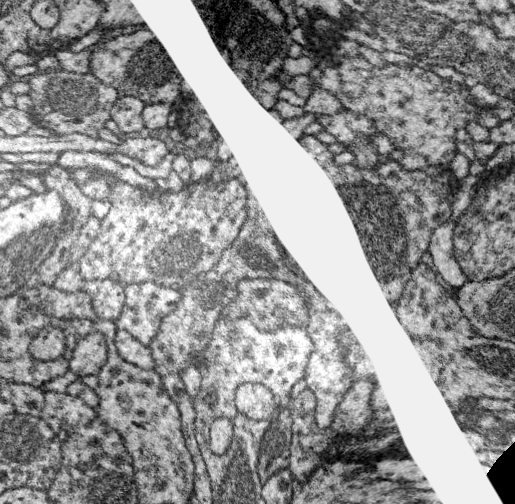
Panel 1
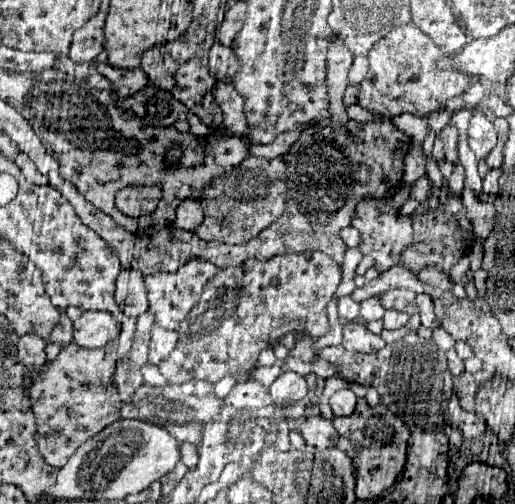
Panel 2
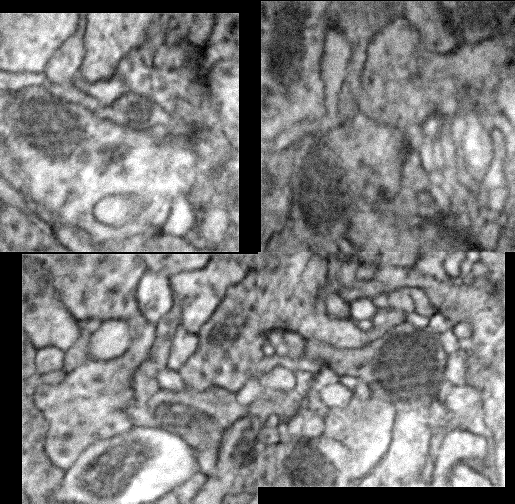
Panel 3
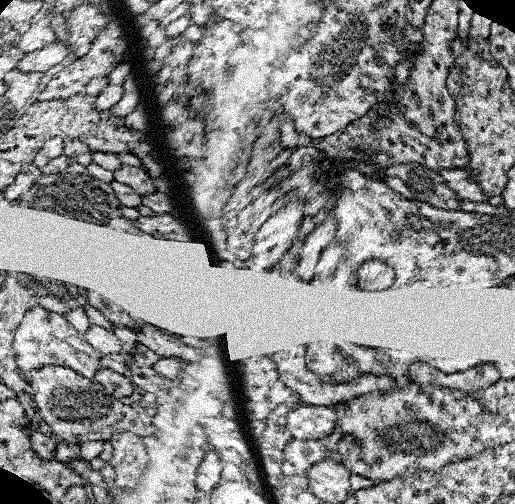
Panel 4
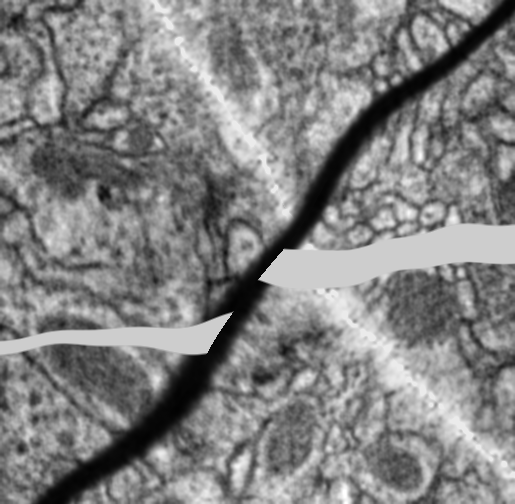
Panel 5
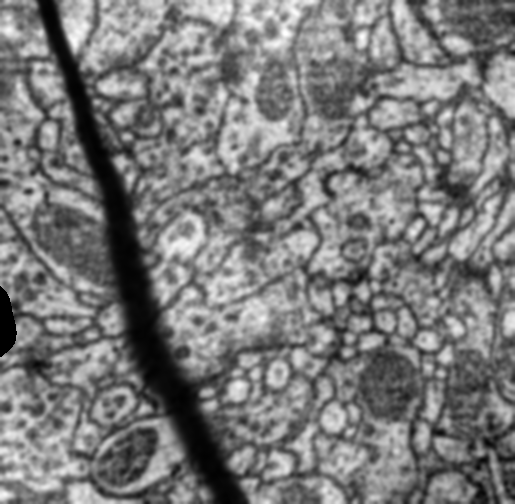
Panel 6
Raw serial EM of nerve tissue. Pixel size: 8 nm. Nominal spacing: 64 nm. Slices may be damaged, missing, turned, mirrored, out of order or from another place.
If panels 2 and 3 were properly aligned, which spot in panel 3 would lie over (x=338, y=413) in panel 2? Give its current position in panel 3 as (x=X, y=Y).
(x=327, y=403)

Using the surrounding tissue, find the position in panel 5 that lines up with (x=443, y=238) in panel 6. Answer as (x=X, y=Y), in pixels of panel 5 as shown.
(x=406, y=118)

